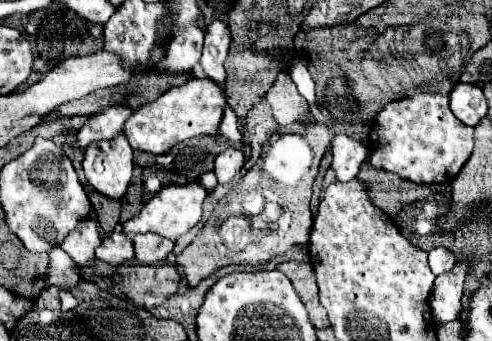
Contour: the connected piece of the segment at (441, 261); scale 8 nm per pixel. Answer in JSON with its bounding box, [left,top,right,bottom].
[428,248,456,276]

